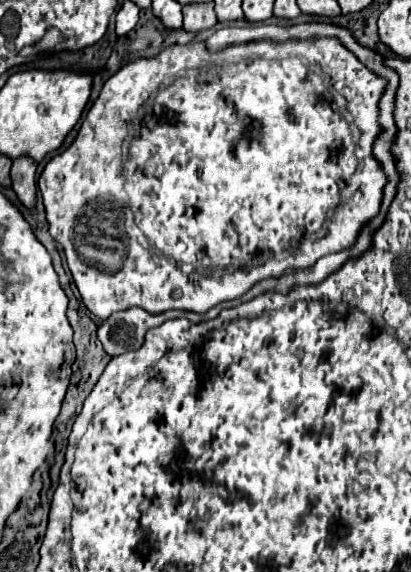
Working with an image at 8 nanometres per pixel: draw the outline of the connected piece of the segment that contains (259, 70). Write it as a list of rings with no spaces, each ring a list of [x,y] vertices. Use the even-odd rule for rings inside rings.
[[[290,39],[290,40],[287,40],[287,41],[286,41],[286,42],[284,42],[284,43],[283,43],[283,45],[289,45],[289,49],[285,49],[285,61],[253,61],[253,65],[245,65],[245,61],[241,61],[241,65],[215,65],[215,61],[213,61],[213,55],[211,55],[211,53],[209,53],[209,51],[207,51],[207,49],[205,49],[205,47],[203,47],[203,43],[189,43],[189,45],[177,45],[177,47],[167,47],[167,48],[166,48],[166,49],[165,49],[165,50],[163,50],[163,51],[162,51],[162,52],[161,52],[161,53],[159,53],[159,55],[157,55],[157,57],[153,57],[153,59],[137,59],[137,61],[133,61],[133,63],[127,63],[127,65],[125,65],[125,67],[121,67],[121,69],[119,69],[119,71],[117,71],[117,73],[115,73],[115,75],[113,75],[113,77],[111,77],[111,79],[109,79],[109,81],[107,81],[107,83],[105,83],[105,85],[103,85],[103,89],[101,89],[101,95],[99,95],[99,97],[97,97],[97,101],[95,101],[95,103],[93,103],[93,105],[91,105],[91,109],[89,109],[89,111],[87,111],[87,117],[85,117],[85,121],[83,121],[83,123],[81,123],[81,129],[79,129],[79,135],[77,135],[77,139],[75,139],[75,141],[73,141],[73,145],[71,145],[71,147],[69,147],[69,149],[67,149],[67,151],[63,151],[63,153],[59,153],[59,155],[55,155],[55,157],[53,157],[53,159],[51,159],[51,161],[49,161],[49,163],[47,163],[47,165],[45,165],[45,169],[43,169],[43,173],[41,173],[41,177],[39,177],[39,183],[37,183],[37,185],[39,185],[39,191],[41,191],[41,197],[43,197],[43,205],[45,205],[45,213],[47,213],[47,223],[49,223],[49,233],[51,233],[51,237],[53,237],[53,239],[55,239],[55,241],[57,241],[57,243],[61,243],[61,247],[63,247],[63,251],[65,251],[65,257],[67,257],[67,265],[69,265],[69,269],[71,269],[71,275],[73,275],[73,281],[75,281],[75,285],[77,285],[77,289],[79,289],[79,293],[81,293],[81,297],[83,297],[83,303],[85,303],[85,307],[87,307],[87,309],[89,309],[89,311],[91,311],[91,313],[93,313],[93,315],[97,315],[97,317],[99,317],[99,319],[105,319],[105,317],[109,317],[109,315],[111,315],[111,313],[113,313],[113,311],[123,311],[123,309],[129,309],[129,307],[141,307],[141,309],[147,309],[147,311],[149,311],[149,313],[163,313],[163,311],[169,311],[169,309],[185,309],[185,311],[195,311],[195,313],[203,313],[203,311],[207,311],[207,309],[211,309],[211,307],[213,307],[213,305],[217,305],[217,303],[223,303],[223,301],[227,301],[227,299],[235,299],[235,297],[239,297],[239,295],[243,295],[243,293],[245,293],[245,291],[247,291],[247,289],[249,289],[249,287],[251,287],[251,285],[255,285],[255,283],[257,283],[257,281],[259,281],[259,279],[265,279],[265,277],[271,277],[271,275],[275,275],[275,277],[277,277],[277,273],[283,273],[283,271],[285,271],[285,269],[287,269],[287,267],[295,267],[295,269],[297,269],[297,267],[309,267],[309,265],[313,265],[313,261],[317,261],[317,259],[319,259],[319,257],[323,257],[323,255],[327,255],[327,253],[337,253],[337,252],[339,252],[339,251],[342,251],[342,250],[345,250],[345,249],[347,249],[347,247],[349,247],[349,245],[353,245],[353,237],[357,237],[357,233],[359,233],[359,227],[361,227],[361,225],[365,225],[365,223],[367,223],[367,221],[369,221],[369,219],[371,219],[371,217],[375,217],[375,215],[377,215],[377,211],[379,211],[379,205],[381,205],[381,193],[383,193],[383,185],[385,185],[385,175],[383,175],[383,171],[381,171],[381,167],[379,167],[379,163],[377,163],[377,161],[375,161],[375,157],[373,157],[373,153],[372,153],[372,146],[373,146],[373,141],[375,141],[375,137],[377,137],[377,135],[379,135],[379,123],[377,123],[377,103],[379,103],[379,99],[381,99],[381,95],[383,95],[383,89],[385,89],[385,79],[383,79],[383,78],[380,78],[380,77],[377,77],[377,76],[376,76],[376,75],[375,75],[375,74],[374,74],[374,73],[372,73],[372,72],[371,72],[371,71],[369,71],[369,69],[367,69],[367,67],[365,67],[365,66],[364,66],[364,65],[361,65],[361,63],[359,63],[359,61],[357,61],[357,57],[355,57],[355,55],[353,55],[353,53],[351,53],[351,52],[350,52],[350,51],[349,51],[349,50],[348,50],[348,49],[347,49],[347,48],[346,48],[346,47],[344,47],[344,46],[343,46],[343,45],[342,45],[342,43],[339,43],[339,41],[337,41],[337,39],[308,39],[308,40],[297,40],[297,39],[296,39],[296,40],[295,40],[295,39]],[[165,82],[166,82],[166,83],[167,83],[167,82],[168,82],[168,83],[171,83],[171,85],[169,85],[169,87],[167,87],[167,89],[163,89],[163,91],[159,91],[159,95],[157,95],[157,89],[159,89],[159,88],[160,88],[160,87],[161,87],[161,84],[162,84],[162,83],[165,83]],[[155,95],[157,95],[157,99],[155,99],[155,111],[157,111],[157,115],[155,115],[155,119],[145,119],[145,127],[143,127],[143,129],[141,129],[141,133],[139,133],[139,135],[137,135],[137,137],[135,137],[135,139],[133,139],[133,141],[131,141],[131,147],[129,147],[129,159],[127,159],[127,161],[125,161],[125,163],[123,163],[123,143],[125,143],[125,139],[127,139],[127,135],[129,135],[129,129],[127,129],[127,127],[129,127],[129,123],[131,123],[131,121],[133,121],[133,119],[135,119],[135,118],[136,118],[136,117],[135,117],[135,116],[136,116],[136,115],[137,115],[137,111],[139,111],[139,113],[141,113],[141,114],[144,114],[144,113],[145,113],[145,111],[146,111],[146,101],[147,101],[147,100],[148,100],[148,99],[149,99],[149,98],[154,98],[154,97],[155,97]],[[345,119],[349,119],[349,120],[350,120],[350,121],[351,121],[351,122],[352,122],[352,123],[355,123],[355,125],[357,125],[357,129],[359,129],[359,132],[360,132],[360,137],[359,137],[359,139],[358,139],[358,143],[357,143],[357,145],[358,145],[358,149],[357,149],[357,145],[353,145],[353,137],[351,137],[351,129],[349,129],[349,123],[347,123],[347,121],[345,121]],[[329,209],[333,209],[333,215],[331,215],[331,217],[329,217],[329,227],[331,227],[331,229],[329,229],[329,231],[328,231],[328,223],[327,223],[327,231],[326,231],[326,224],[325,224],[325,217],[327,217],[327,211],[329,211]],[[111,239],[115,239],[115,245],[107,245],[107,241],[111,241]],[[133,239],[137,239],[137,241],[145,241],[145,245],[149,245],[149,249],[143,249],[143,251],[139,251],[139,255],[141,255],[141,257],[139,257],[139,259],[137,259],[137,257],[133,257],[133,255],[129,255],[129,257],[127,257],[127,259],[125,259],[125,253],[129,253],[129,241],[133,241]],[[153,253],[159,253],[159,255],[163,255],[163,257],[165,257],[165,259],[153,259]],[[241,261],[247,261],[247,265],[245,265],[245,269],[237,269],[237,271],[235,271],[235,273],[233,273],[233,271],[225,271],[225,273],[223,273],[223,271],[221,271],[221,269],[223,269],[223,267],[231,267],[231,265],[233,265],[233,263],[235,263],[235,265],[237,265],[237,263],[241,263]]]

